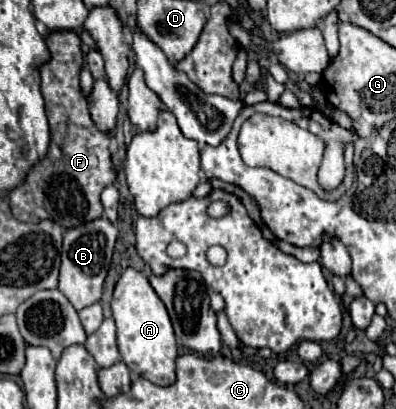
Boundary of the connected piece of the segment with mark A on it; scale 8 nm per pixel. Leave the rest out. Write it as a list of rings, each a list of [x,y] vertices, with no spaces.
[[[127,267],[113,291],[111,299],[113,319],[117,323],[117,347],[121,353],[121,361],[139,377],[149,379],[155,385],[171,385],[175,379],[175,357],[177,357],[177,343],[175,333],[171,327],[169,313],[165,305],[153,291],[145,273]]]

